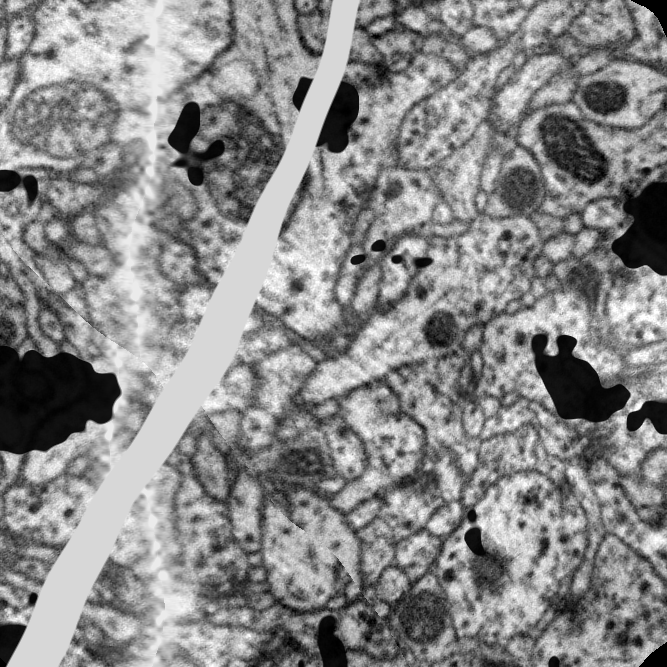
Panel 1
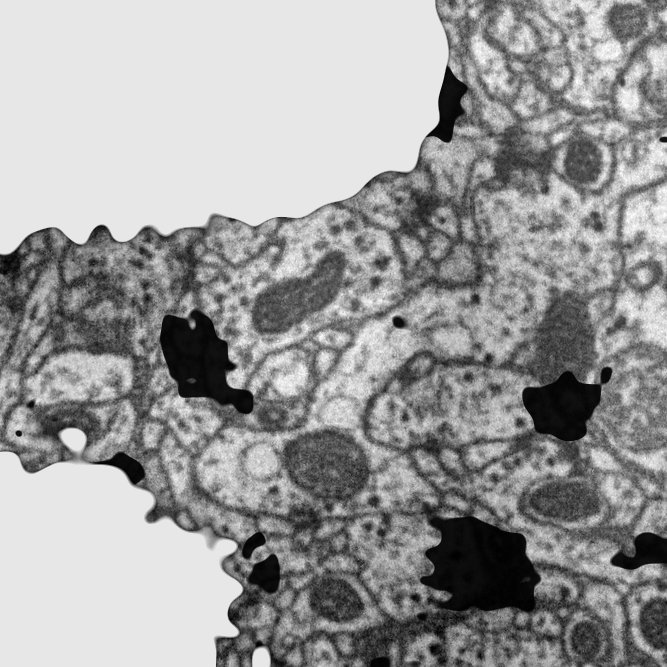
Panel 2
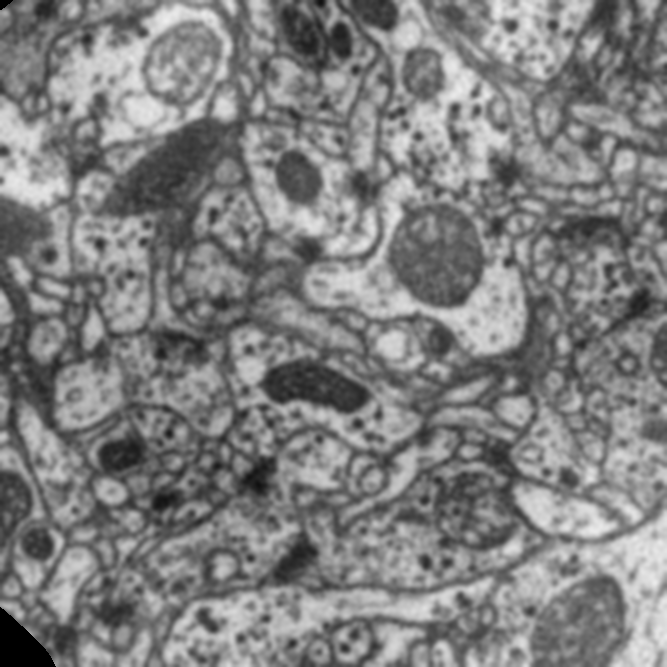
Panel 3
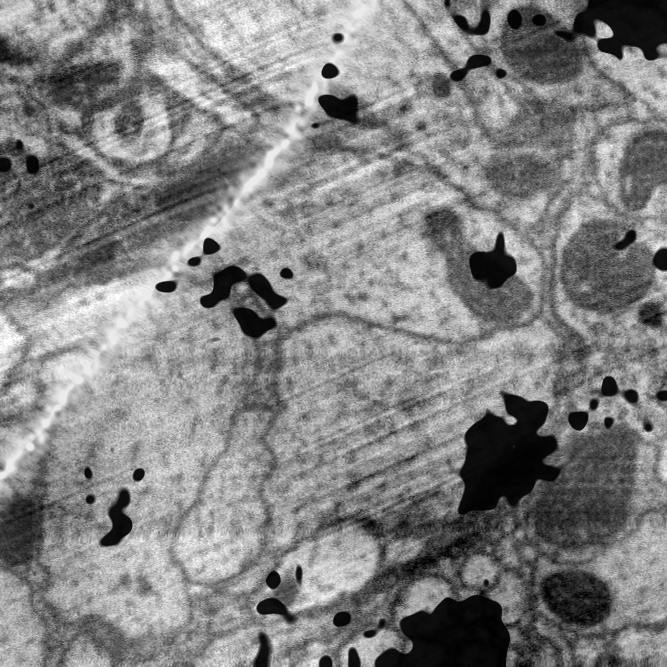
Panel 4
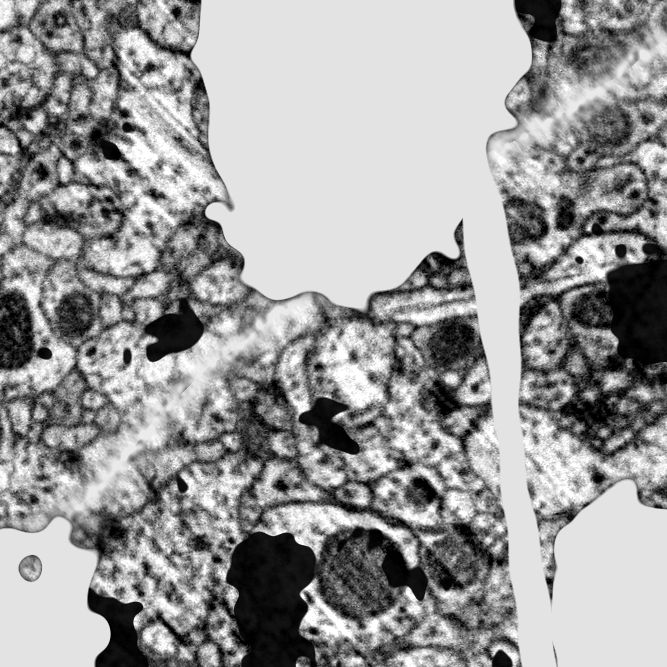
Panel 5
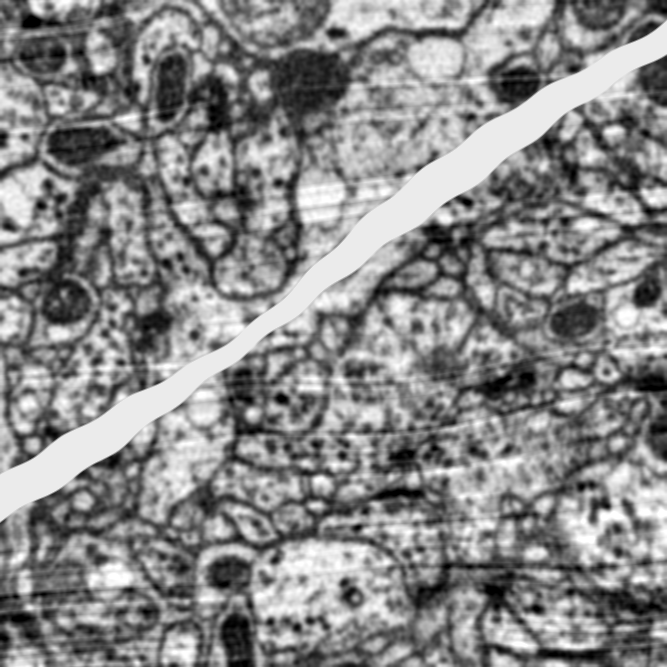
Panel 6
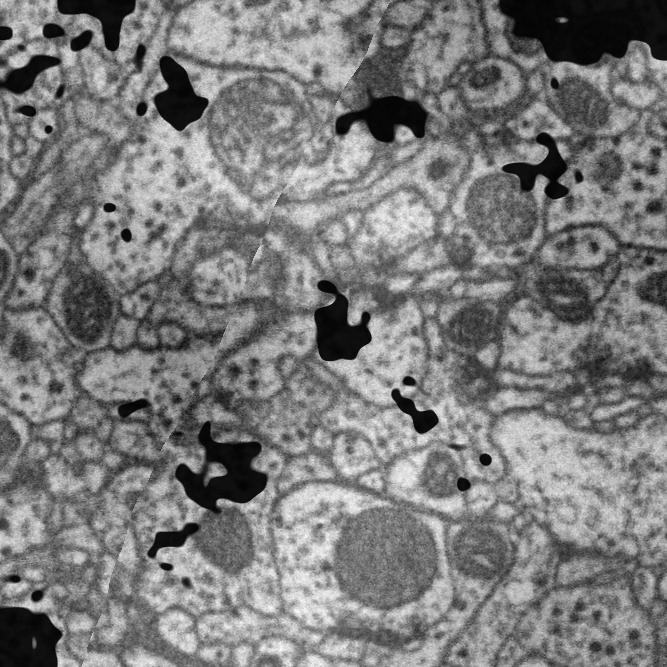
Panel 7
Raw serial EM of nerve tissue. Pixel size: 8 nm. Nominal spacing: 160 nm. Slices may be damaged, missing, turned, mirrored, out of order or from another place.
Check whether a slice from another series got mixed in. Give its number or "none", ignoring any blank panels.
4

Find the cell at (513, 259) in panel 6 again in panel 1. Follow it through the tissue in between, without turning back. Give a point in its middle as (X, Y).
(457, 178)

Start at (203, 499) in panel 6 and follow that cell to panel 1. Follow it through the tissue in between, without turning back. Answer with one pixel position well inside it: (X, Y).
(416, 555)

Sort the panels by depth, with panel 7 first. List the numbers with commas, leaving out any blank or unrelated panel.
7, 5, 1, 6, 2, 3

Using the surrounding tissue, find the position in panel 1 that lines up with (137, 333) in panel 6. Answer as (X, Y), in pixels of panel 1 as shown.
(208, 474)

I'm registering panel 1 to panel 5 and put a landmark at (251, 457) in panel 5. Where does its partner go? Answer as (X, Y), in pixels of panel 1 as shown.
(491, 419)

